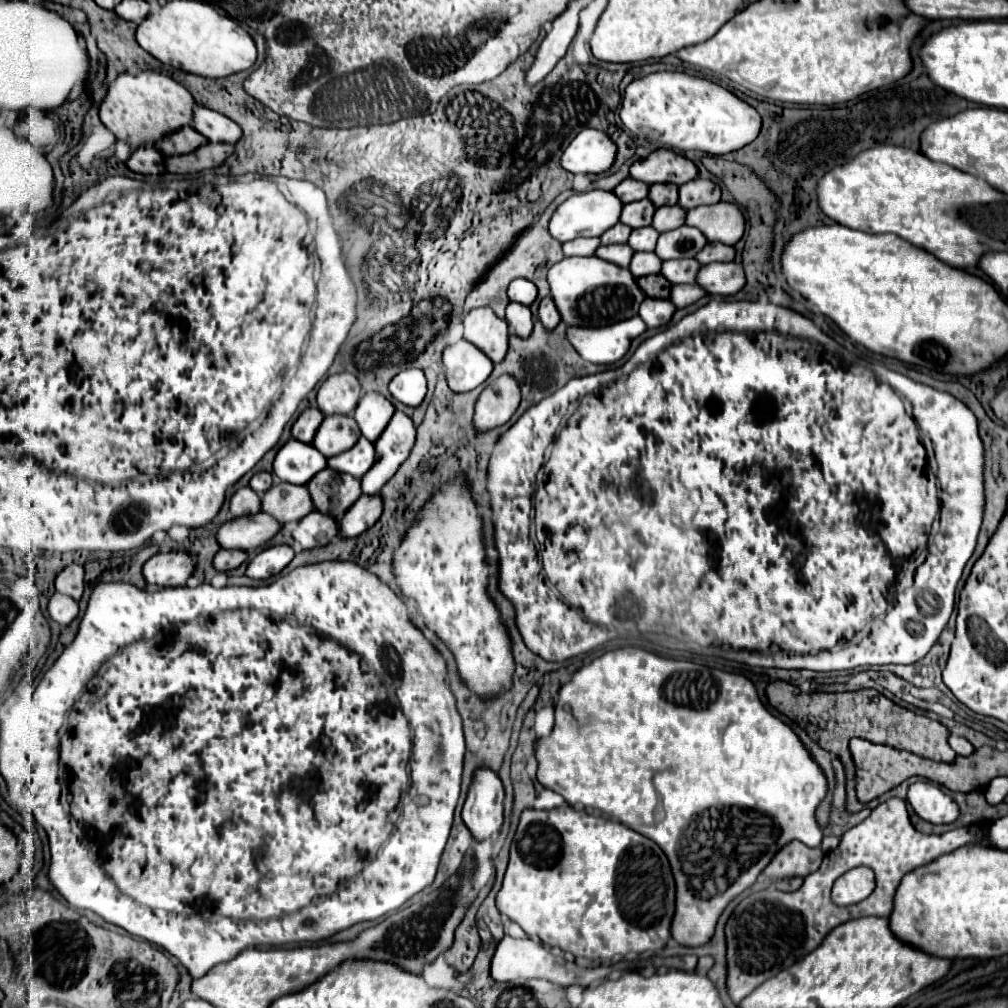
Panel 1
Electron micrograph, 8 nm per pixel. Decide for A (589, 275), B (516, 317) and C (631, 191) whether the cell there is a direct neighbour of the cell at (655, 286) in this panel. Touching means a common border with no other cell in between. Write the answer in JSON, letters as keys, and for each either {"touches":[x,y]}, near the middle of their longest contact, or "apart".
{"A":{"touches":[640,288]},"B":"apart","C":"apart"}

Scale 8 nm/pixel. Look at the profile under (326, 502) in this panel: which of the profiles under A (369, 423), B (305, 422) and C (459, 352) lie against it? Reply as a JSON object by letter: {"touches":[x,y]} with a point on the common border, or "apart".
{"A":"apart","B":"apart","C":"apart"}

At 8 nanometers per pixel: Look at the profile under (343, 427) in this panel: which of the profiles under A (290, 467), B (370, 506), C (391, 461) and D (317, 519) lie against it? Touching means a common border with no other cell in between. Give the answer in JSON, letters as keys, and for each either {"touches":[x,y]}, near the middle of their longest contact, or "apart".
{"A":{"touches":[319,451]},"B":"apart","C":"apart","D":"apart"}

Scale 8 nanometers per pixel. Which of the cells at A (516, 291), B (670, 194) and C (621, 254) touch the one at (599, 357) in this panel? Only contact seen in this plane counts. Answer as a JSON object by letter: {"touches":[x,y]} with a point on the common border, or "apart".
{"A":"apart","B":"apart","C":"apart"}

